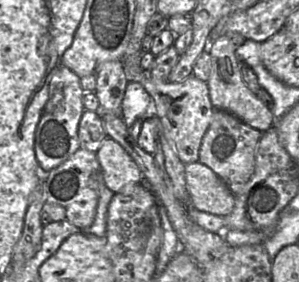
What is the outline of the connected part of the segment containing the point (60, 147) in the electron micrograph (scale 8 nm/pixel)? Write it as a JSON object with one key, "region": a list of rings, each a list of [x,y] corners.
{"region":[[[60,65],[49,83],[49,97],[34,137],[35,157],[42,173],[58,167],[80,149],[78,127],[84,112],[81,78],[69,68]]]}

